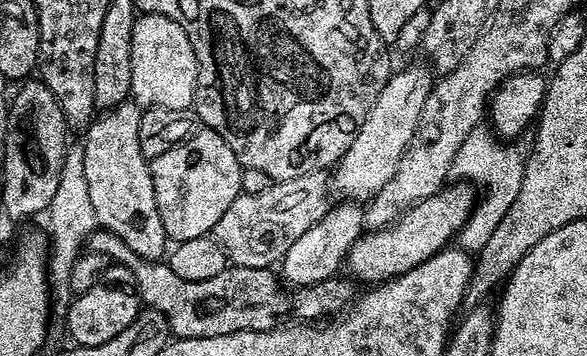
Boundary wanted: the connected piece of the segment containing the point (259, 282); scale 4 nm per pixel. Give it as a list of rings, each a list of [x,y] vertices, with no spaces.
[[[95,230],[87,237],[85,244],[94,255],[100,258],[112,256],[132,272],[130,275],[137,285],[140,301],[147,308],[160,312],[167,319],[170,335],[180,340],[217,338],[221,334],[234,332],[267,332],[280,322],[287,322],[292,318],[299,322],[317,322],[340,313],[357,296],[357,284],[351,278],[322,280],[320,284],[300,288],[294,293],[296,296],[290,296],[283,292],[284,285],[276,273],[276,277],[274,276],[271,268],[253,266],[228,266],[221,270],[221,274],[213,274],[213,278],[189,282],[185,278],[177,278],[177,274],[173,274],[173,270],[165,262],[142,260],[112,232]]]

